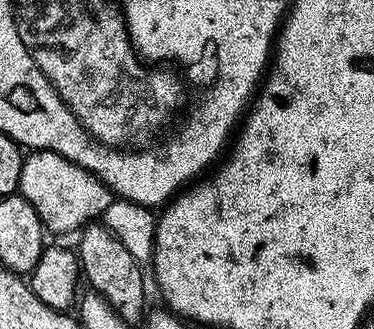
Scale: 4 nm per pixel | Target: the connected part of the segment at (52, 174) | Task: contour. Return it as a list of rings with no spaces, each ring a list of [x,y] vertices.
[[[43,150],[33,151],[25,159],[19,195],[26,197],[34,206],[34,210],[38,210],[40,220],[49,233],[75,233],[83,229],[84,225],[103,217],[104,211],[114,199],[110,189],[95,174],[87,172],[82,166],[58,155],[57,152]]]

